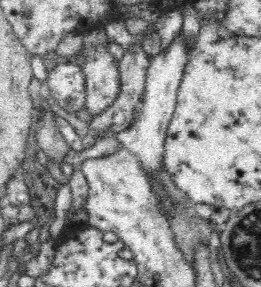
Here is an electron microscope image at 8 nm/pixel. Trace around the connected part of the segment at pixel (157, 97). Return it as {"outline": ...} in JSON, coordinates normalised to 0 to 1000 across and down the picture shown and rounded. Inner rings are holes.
{"outline":[[[686,118],[663,132],[663,160],[640,160],[617,174],[617,188],[586,195],[571,209],[563,237],[563,272],[556,272],[556,348],[548,348],[548,383],[533,390],[517,439],[494,453],[471,453],[456,467],[433,467],[441,488],[456,488],[464,509],[479,509],[494,530],[510,530],[556,599],[602,599],[625,578],[625,523],[632,523],[632,481],[640,481],[640,446],[678,362],[678,321],[686,293],[701,272],[701,244],[724,209],[724,167],[709,160],[701,125]]]}

